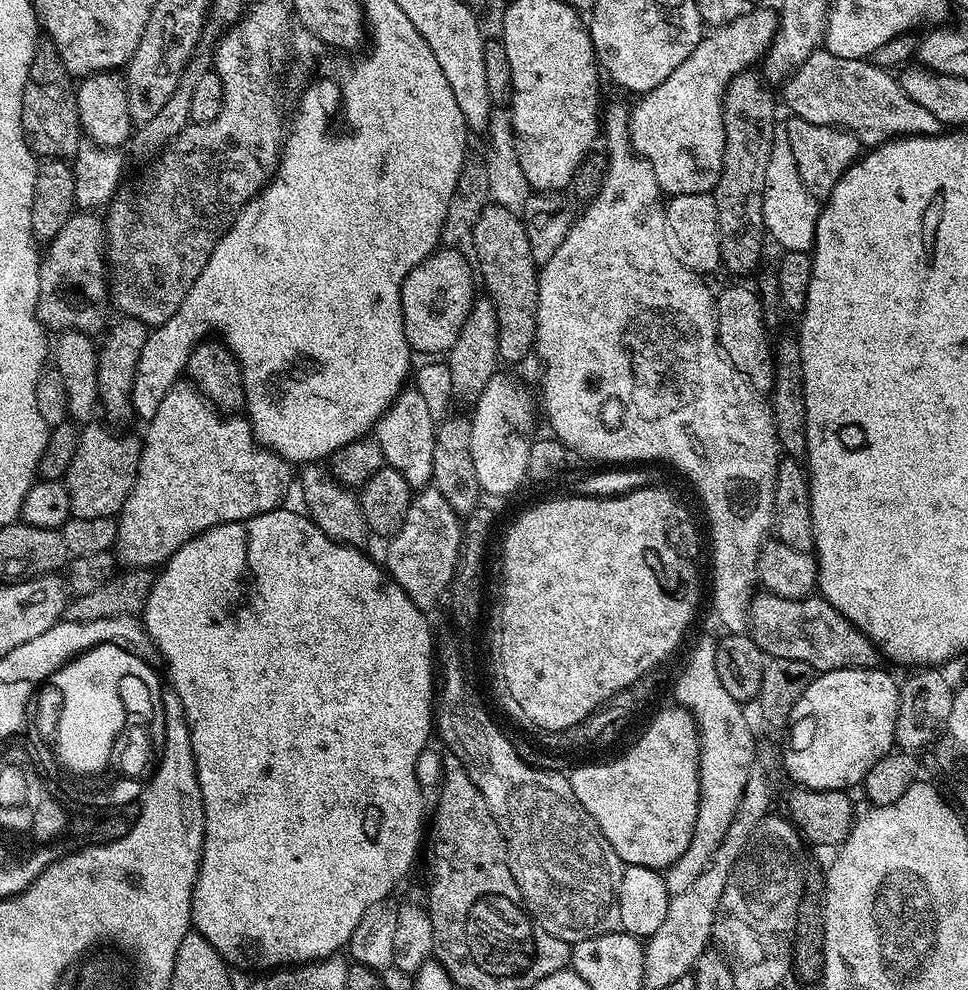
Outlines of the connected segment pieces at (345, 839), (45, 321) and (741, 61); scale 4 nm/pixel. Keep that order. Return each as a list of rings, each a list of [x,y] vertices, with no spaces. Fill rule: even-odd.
[[[288,506],[275,508],[272,512],[258,514],[249,520],[219,524],[186,542],[177,550],[169,560],[165,560],[162,567],[155,573],[150,590],[150,598],[146,598],[142,613],[142,623],[148,632],[149,638],[154,642],[159,659],[164,659],[164,668],[168,671],[167,687],[178,698],[184,707],[184,717],[190,730],[190,742],[196,759],[196,773],[198,774],[198,786],[200,797],[204,807],[204,849],[200,855],[200,872],[196,876],[196,885],[192,891],[192,928],[218,950],[218,954],[232,968],[255,970],[279,970],[297,964],[310,964],[318,960],[326,960],[337,955],[336,952],[347,945],[348,940],[354,934],[358,922],[373,906],[393,895],[396,883],[407,874],[416,860],[416,851],[422,848],[422,832],[420,827],[425,827],[426,812],[424,816],[424,800],[422,789],[416,777],[418,766],[418,754],[422,754],[424,748],[429,747],[428,735],[434,732],[434,672],[432,676],[432,664],[434,668],[434,652],[432,656],[432,628],[428,625],[429,617],[406,598],[402,586],[393,582],[391,576],[383,567],[380,568],[367,556],[360,552],[359,547],[339,544],[337,540],[331,540],[307,515],[299,516],[291,512]]]
[[[88,210],[77,211],[56,237],[47,241],[48,253],[43,253],[40,262],[36,307],[36,316],[45,329],[96,334],[105,327],[100,303],[106,300],[106,241],[104,220],[96,216]]]
[[[756,8],[745,16],[709,31],[699,46],[654,90],[643,93],[628,117],[632,149],[643,156],[658,178],[661,192],[669,197],[711,193],[722,174],[726,146],[724,91],[728,81],[745,72],[772,47],[778,16],[768,8]]]

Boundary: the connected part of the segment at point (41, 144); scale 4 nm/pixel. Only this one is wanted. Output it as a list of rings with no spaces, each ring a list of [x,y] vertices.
[[[51,46],[41,47],[32,59],[22,94],[22,130],[33,153],[40,158],[72,158],[80,145],[82,129],[74,84]]]

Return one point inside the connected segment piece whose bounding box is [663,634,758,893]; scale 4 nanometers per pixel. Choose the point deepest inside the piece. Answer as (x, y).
(727, 747)

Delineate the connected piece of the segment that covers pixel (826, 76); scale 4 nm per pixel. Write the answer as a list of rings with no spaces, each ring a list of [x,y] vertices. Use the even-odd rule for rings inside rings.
[[[818,50],[798,66],[793,76],[789,76],[782,85],[784,104],[789,108],[792,116],[802,118],[806,122],[815,124],[830,124],[853,132],[861,145],[875,146],[887,144],[889,140],[898,136],[935,136],[941,131],[942,125],[926,106],[920,106],[906,94],[899,79],[891,71],[878,68],[867,59],[847,60],[838,58],[826,50]]]

